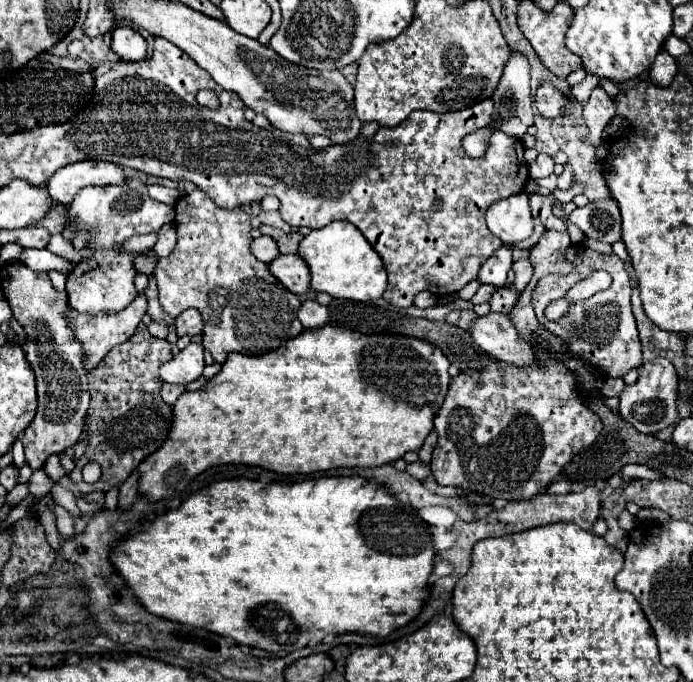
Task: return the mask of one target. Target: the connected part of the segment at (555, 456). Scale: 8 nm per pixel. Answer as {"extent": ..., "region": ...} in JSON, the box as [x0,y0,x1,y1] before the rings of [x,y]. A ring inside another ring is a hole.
{"extent":[431,348,601,500],"region":[[[537,348],[539,358],[549,366],[511,366],[507,362],[489,362],[481,372],[461,372],[451,380],[449,394],[435,416],[439,442],[431,458],[431,474],[439,486],[459,486],[491,498],[527,500],[551,484],[563,466],[583,448],[591,446],[601,432],[597,414],[581,404],[575,376],[549,354]]]}

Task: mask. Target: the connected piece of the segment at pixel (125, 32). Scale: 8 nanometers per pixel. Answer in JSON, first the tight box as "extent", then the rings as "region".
{"extent":[111,26,147,62],"region":[[[119,26],[111,32],[111,50],[125,62],[139,62],[147,56],[145,38],[131,26]]]}

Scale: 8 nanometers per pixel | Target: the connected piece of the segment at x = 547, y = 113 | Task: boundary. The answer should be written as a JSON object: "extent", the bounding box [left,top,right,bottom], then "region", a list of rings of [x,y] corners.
{"extent":[535,84,563,118],"region":[[[543,84],[535,94],[537,110],[543,118],[555,118],[563,110],[563,94],[559,94],[551,84]]]}

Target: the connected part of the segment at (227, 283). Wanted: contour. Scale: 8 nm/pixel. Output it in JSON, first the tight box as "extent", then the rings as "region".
{"extent":[153,190,303,364],"region":[[[195,190],[183,196],[175,206],[175,230],[177,244],[175,250],[167,258],[159,258],[157,268],[153,272],[159,288],[159,302],[167,316],[176,318],[188,308],[201,312],[205,330],[203,330],[203,346],[213,354],[215,362],[223,364],[227,354],[239,352],[247,356],[261,356],[283,346],[287,340],[295,338],[303,332],[301,322],[297,320],[297,310],[301,306],[299,298],[285,290],[267,270],[265,262],[255,260],[249,250],[251,244],[251,224],[245,208],[237,206],[233,210],[219,208],[205,192]]]}

